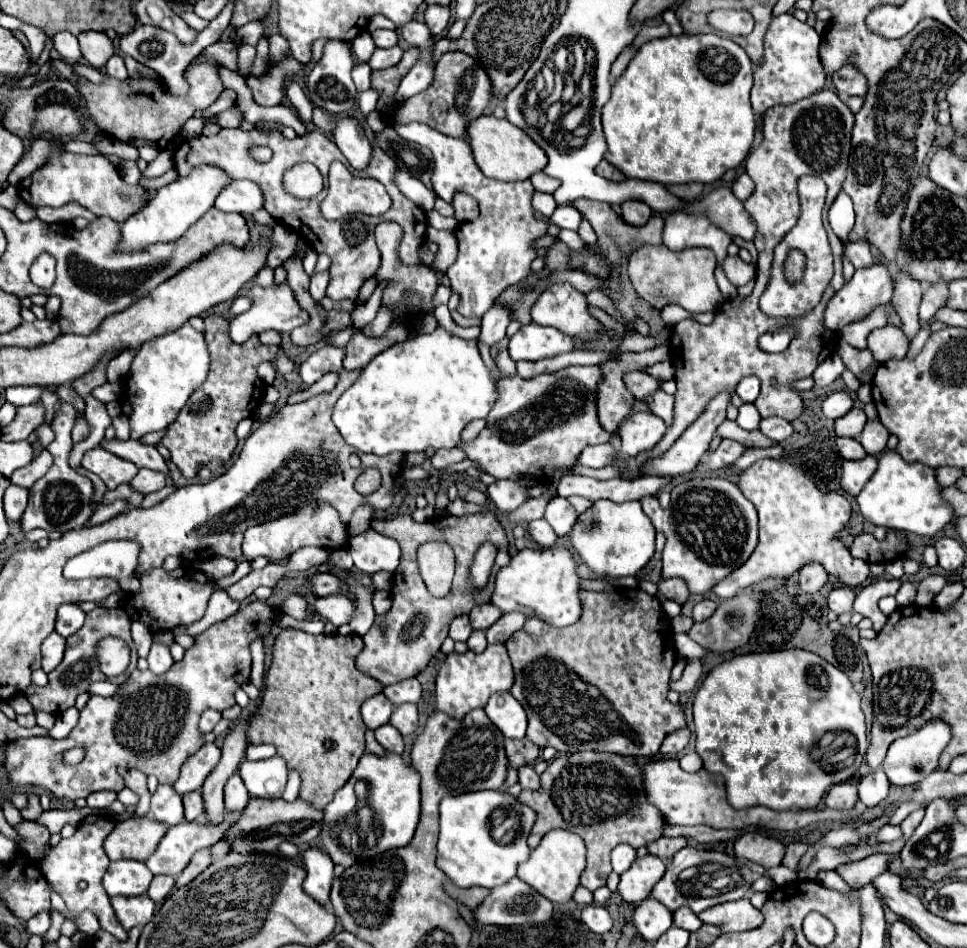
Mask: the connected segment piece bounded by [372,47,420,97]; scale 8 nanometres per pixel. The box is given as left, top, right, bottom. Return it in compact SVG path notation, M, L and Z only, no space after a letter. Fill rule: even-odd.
M412 47L412 49L404 51L398 65L394 65L390 69L382 69L382 71L372 71L372 89L376 89L380 93L380 97L394 97L402 77L414 67L418 57L420 57L420 49Z

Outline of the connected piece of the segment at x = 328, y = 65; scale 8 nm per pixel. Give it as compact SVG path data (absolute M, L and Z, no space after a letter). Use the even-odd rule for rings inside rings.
M338 39L326 41L322 59L314 65L314 69L310 71L308 81L306 81L308 97L310 97L312 105L320 107L328 113L334 113L334 115L352 111L354 105L356 105L356 93L358 93L356 87L354 87L354 81L350 77L352 67L354 67L354 57L352 57L350 43L344 43L344 41L338 41Z

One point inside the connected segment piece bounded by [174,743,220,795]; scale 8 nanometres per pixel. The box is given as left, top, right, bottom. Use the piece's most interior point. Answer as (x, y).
(195, 770)

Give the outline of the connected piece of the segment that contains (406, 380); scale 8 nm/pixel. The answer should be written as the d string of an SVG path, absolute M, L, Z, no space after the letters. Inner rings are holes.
M436 327L432 333L424 333L424 335L418 335L414 339L408 339L404 343L396 343L392 347L388 347L386 351L378 353L360 373L360 377L354 381L354 385L350 389L346 389L342 393L342 397L338 399L336 407L334 407L334 415L332 415L332 421L334 425L338 427L340 435L344 437L344 441L348 445L352 445L356 451L362 451L362 453L374 453L374 455L388 455L388 453L394 453L394 451L402 451L402 453L416 453L416 451L426 451L428 447L434 447L434 449L452 449L456 447L456 443L460 441L460 433L462 429L466 427L468 421L472 419L486 419L488 411L492 409L492 403L496 401L496 381L500 379L500 371L490 371L482 357L480 357L480 351L478 351L478 345L476 341L468 341L468 339L461 339L456 335L450 335L446 329L442 327Z

